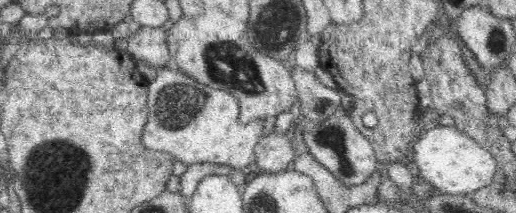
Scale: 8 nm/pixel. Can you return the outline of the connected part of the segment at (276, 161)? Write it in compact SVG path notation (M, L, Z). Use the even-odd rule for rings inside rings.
M284 133L263 135L255 144L255 161L262 172L285 171L293 158L293 142Z

